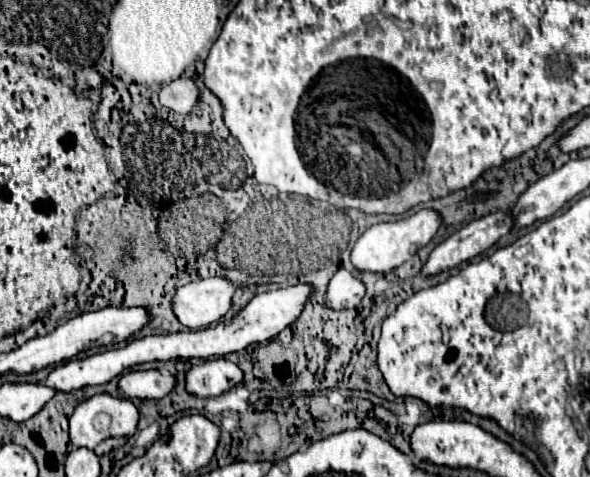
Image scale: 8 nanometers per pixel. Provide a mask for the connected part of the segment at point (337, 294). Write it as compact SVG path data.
M341 268L331 278L325 300L333 310L343 310L357 306L363 296L365 296L365 284L359 278L355 278L351 272Z

